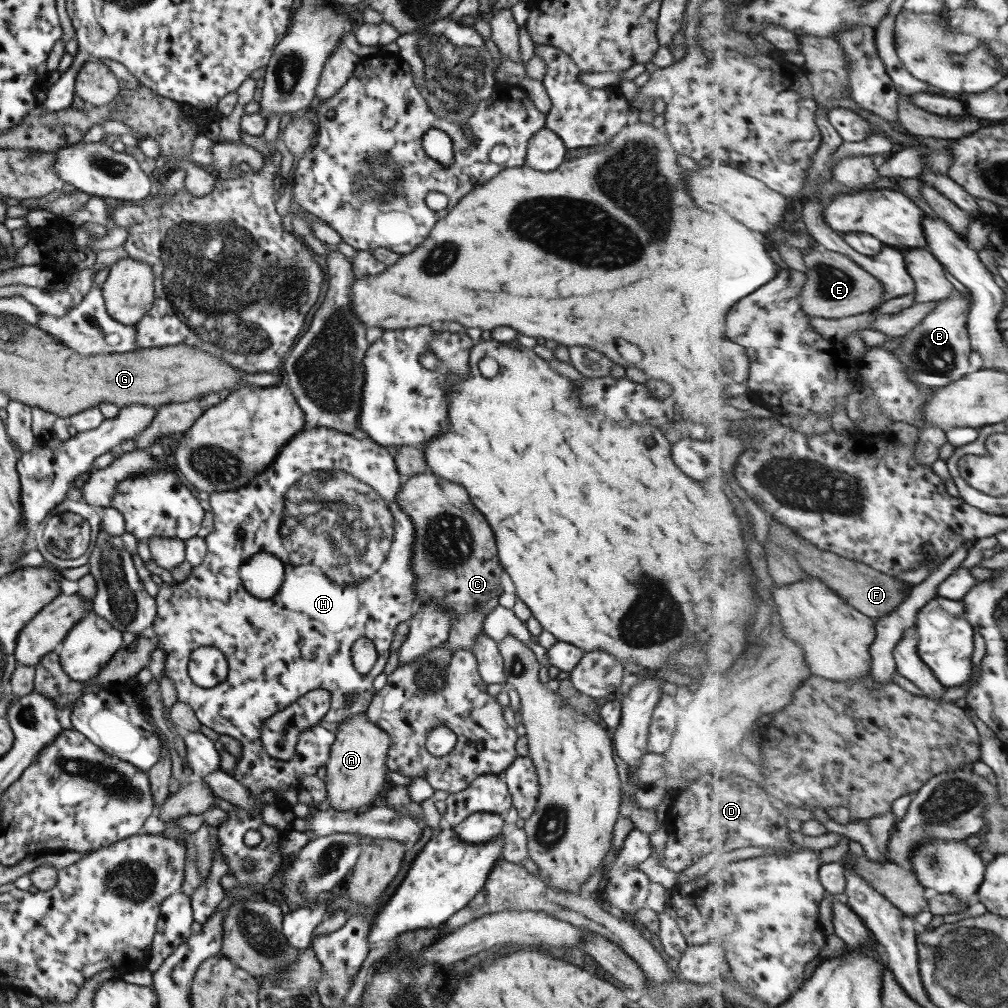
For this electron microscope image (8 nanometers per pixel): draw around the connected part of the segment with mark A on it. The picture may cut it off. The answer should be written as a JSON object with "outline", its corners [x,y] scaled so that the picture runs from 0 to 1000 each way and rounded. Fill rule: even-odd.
{"outline":[[[362,706],[342,712],[336,720],[334,720],[334,728],[332,728],[332,736],[326,742],[326,752],[322,756],[322,788],[324,790],[320,801],[327,802],[332,805],[350,805],[357,806],[373,799],[376,794],[376,788],[382,780],[382,769],[385,766],[382,760],[382,752],[384,742],[386,742],[386,730],[378,722],[364,714]]]}

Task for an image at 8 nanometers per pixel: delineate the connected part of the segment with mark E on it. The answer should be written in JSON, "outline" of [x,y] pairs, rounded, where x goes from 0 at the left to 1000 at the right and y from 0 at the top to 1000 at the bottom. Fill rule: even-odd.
{"outline":[[[810,245],[799,252],[799,262],[803,269],[801,280],[795,289],[795,304],[804,314],[833,317],[854,311],[873,308],[876,300],[876,280],[862,272],[854,262],[846,260],[842,254],[822,247]]]}

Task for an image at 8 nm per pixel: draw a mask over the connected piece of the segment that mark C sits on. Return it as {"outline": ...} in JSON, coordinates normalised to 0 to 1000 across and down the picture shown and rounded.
{"outline":[[[427,468],[412,470],[400,475],[396,487],[392,489],[392,496],[408,516],[410,522],[410,541],[408,541],[408,563],[412,569],[410,587],[412,587],[411,602],[420,602],[429,595],[438,600],[441,608],[447,609],[447,620],[455,615],[459,609],[472,605],[481,612],[493,601],[493,593],[499,587],[495,569],[499,565],[495,560],[491,534],[483,520],[481,513],[467,500],[463,486],[441,475],[436,475]]]}

